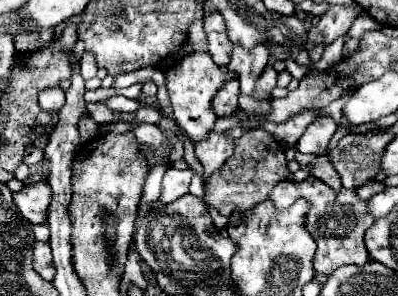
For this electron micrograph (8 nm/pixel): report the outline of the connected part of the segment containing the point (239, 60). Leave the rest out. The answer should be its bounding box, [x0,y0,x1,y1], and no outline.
[227,43,269,95]

